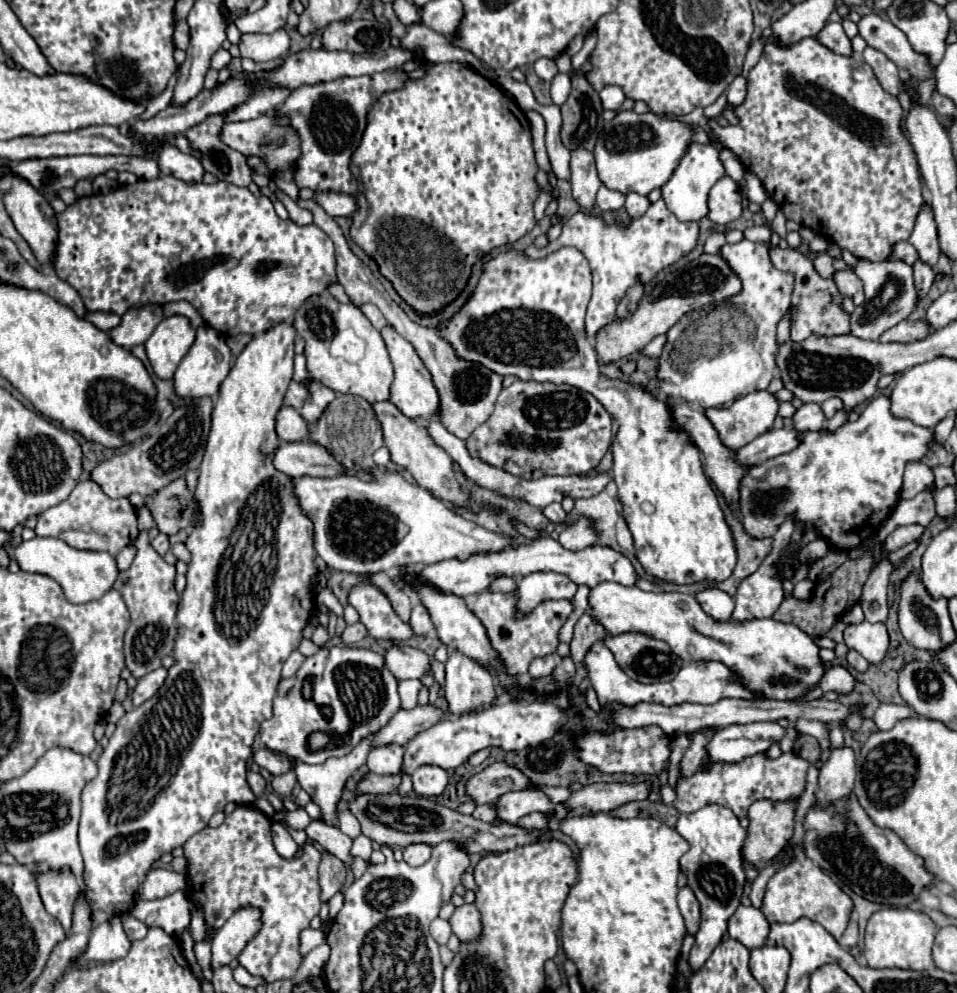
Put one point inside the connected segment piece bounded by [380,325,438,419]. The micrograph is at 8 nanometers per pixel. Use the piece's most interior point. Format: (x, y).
(412, 391)

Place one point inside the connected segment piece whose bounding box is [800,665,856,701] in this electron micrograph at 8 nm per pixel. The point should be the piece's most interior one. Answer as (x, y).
(836, 678)

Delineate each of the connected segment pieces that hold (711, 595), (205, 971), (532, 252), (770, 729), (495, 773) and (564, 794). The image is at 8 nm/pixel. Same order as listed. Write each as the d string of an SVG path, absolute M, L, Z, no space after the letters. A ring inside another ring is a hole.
M716 587L704 589L696 593L696 601L702 605L702 609L716 621L728 621L734 611L734 599Z
M208 935L204 937L204 941L196 943L194 953L196 953L198 965L202 967L202 975L204 975L204 977L212 977L212 965L210 965L210 937L208 937Z
M658 199L648 207L648 211L642 217L630 219L630 225L624 225L620 221L606 223L602 215L578 211L562 223L562 235L556 239L556 243L548 243L542 249L530 245L524 249L524 255L528 259L542 259L560 247L572 245L586 257L594 281L592 299L586 311L586 335L594 337L600 331L600 327L612 323L616 307L624 297L624 293L638 281L648 285L662 269L690 255L692 249L696 247L698 233L700 233L698 223L680 223L672 215L672 211L668 211L666 203Z
M774 721L768 723L746 723L718 729L708 741L706 761L714 763L738 763L746 757L766 753L772 743L780 741L786 729Z
M494 761L476 775L472 775L466 783L466 795L476 805L492 805L496 807L496 799L508 791L524 791L528 787L538 787L530 783L530 779L516 767Z
M540 787L540 791L544 791L544 795L552 799L552 803L562 803L570 797L570 789L566 787Z

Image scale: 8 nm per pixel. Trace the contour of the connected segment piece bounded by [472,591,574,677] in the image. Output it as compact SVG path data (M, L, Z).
M482 591L478 595L478 601L474 603L472 611L474 615L484 623L488 637L492 641L492 647L502 655L506 669L510 675L524 675L528 671L528 665L532 659L550 655L558 647L558 629L564 625L568 615L574 611L574 603L564 599L564 601L544 601L540 603L528 617L514 621L514 603L516 603L516 593L490 593Z

